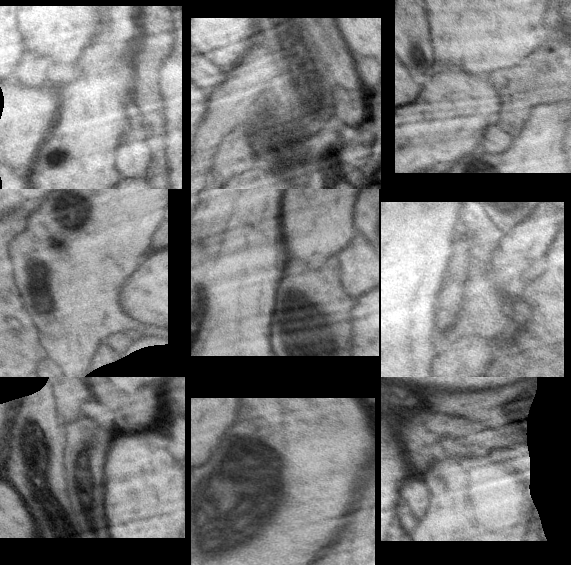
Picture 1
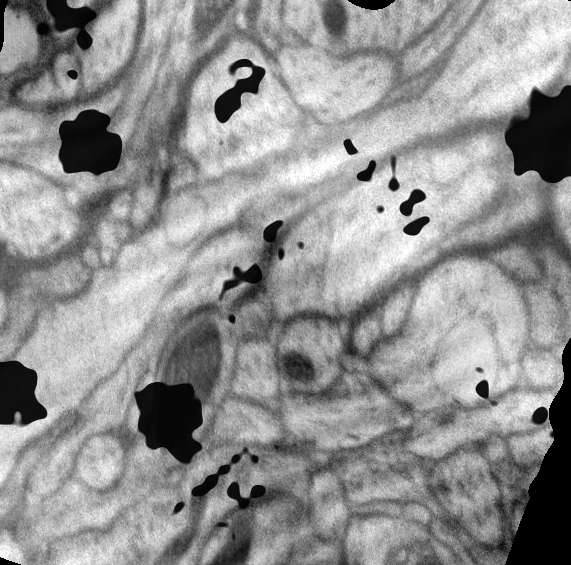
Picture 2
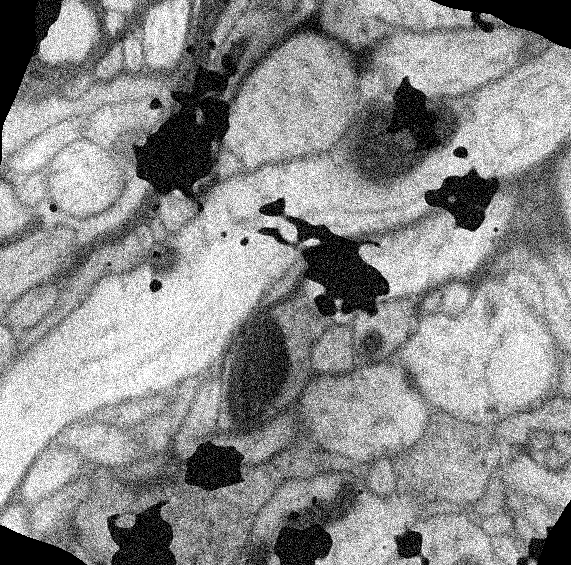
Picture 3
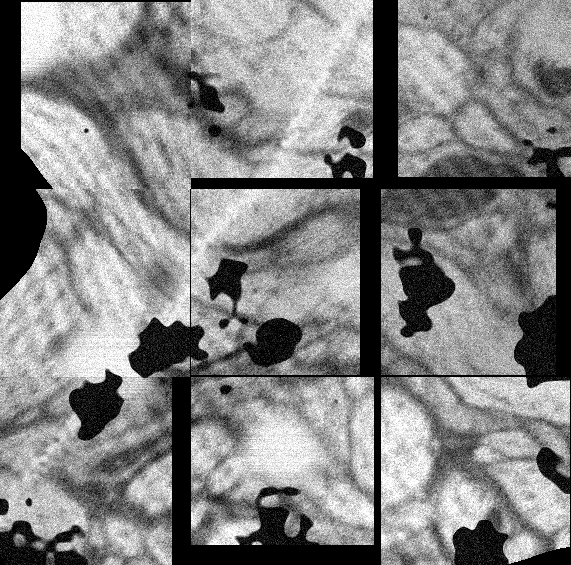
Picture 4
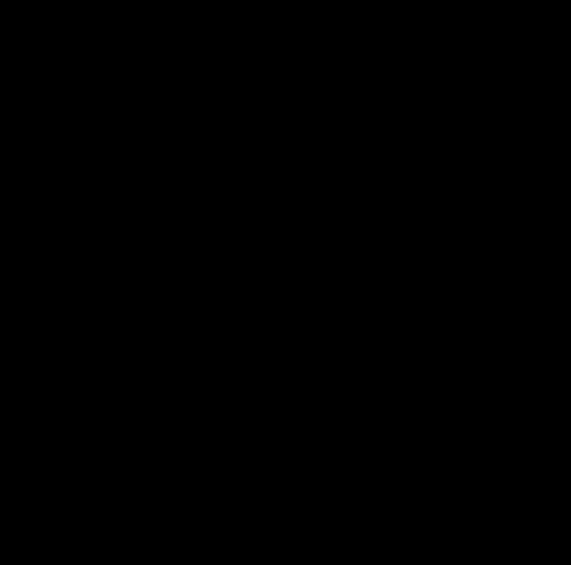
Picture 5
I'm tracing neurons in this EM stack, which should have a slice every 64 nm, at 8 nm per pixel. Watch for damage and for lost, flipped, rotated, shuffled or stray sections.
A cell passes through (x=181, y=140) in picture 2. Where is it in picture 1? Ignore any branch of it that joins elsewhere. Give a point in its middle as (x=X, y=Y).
(x=143, y=497)

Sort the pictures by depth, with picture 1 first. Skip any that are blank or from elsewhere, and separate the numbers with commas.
1, 3, 4, 2

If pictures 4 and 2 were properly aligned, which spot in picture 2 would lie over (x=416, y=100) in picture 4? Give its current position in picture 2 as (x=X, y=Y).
(x=301, y=398)

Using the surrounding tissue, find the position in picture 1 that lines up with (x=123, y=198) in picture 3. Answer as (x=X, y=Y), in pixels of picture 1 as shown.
(x=306, y=183)

